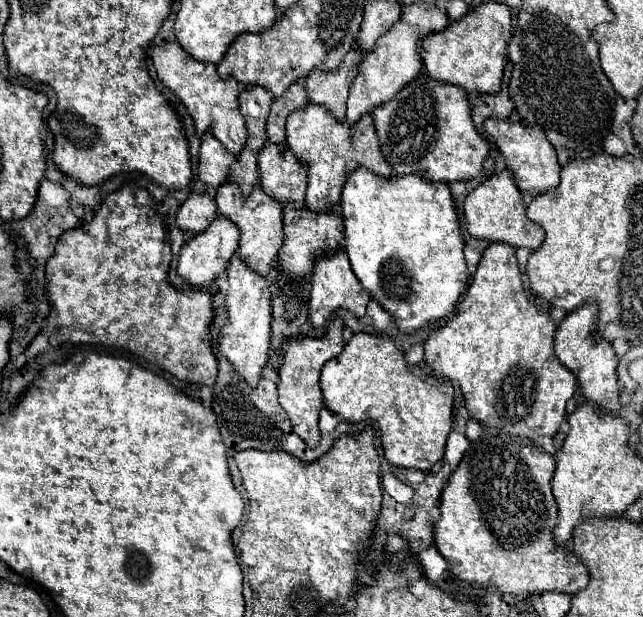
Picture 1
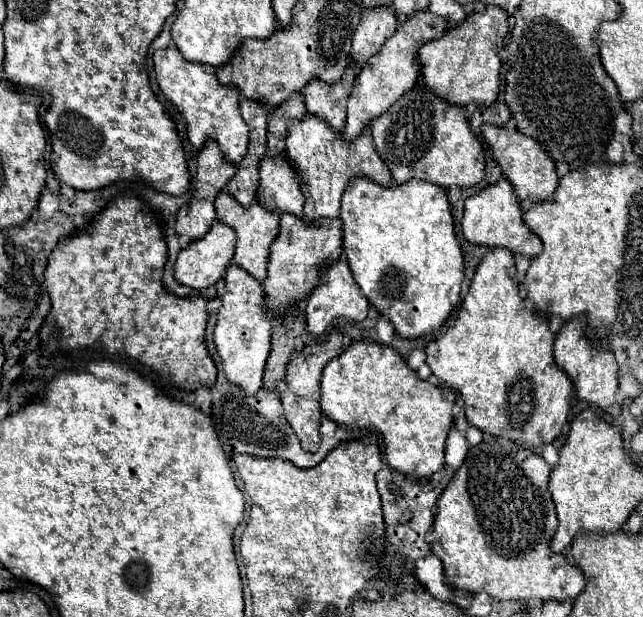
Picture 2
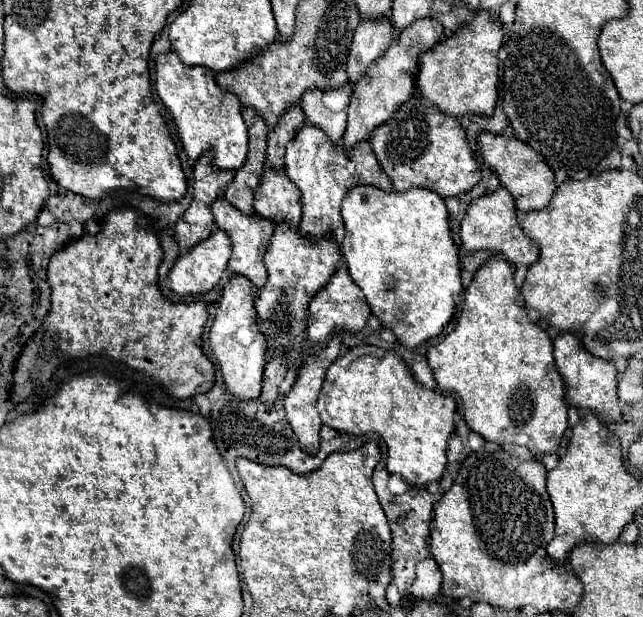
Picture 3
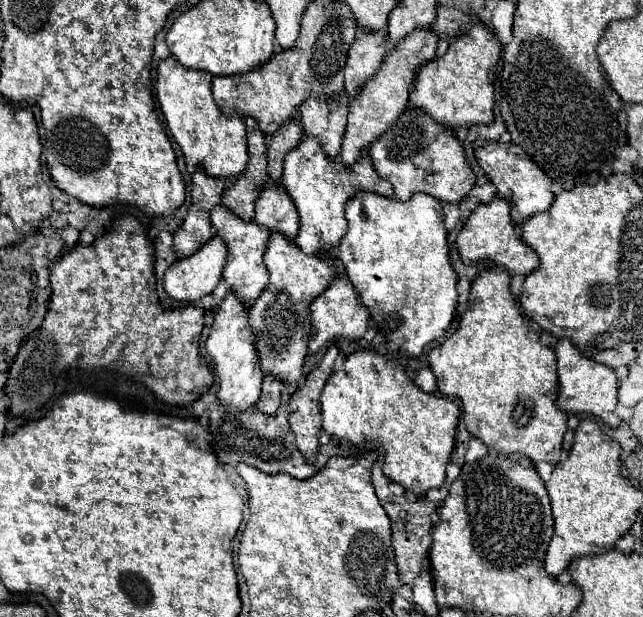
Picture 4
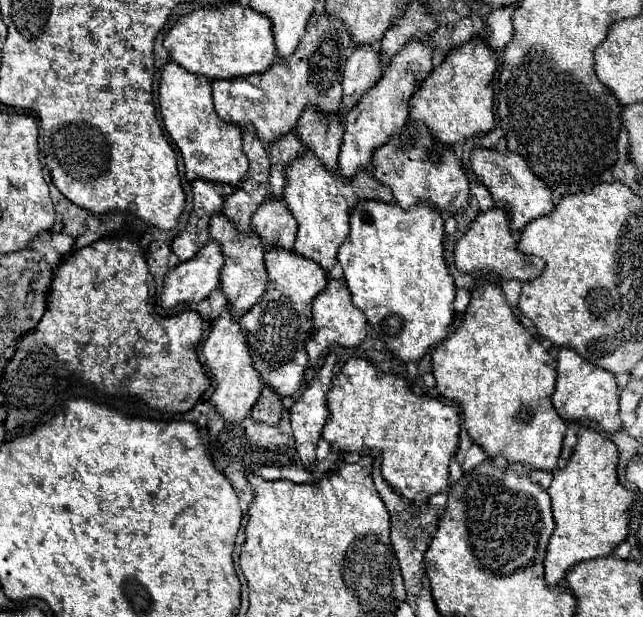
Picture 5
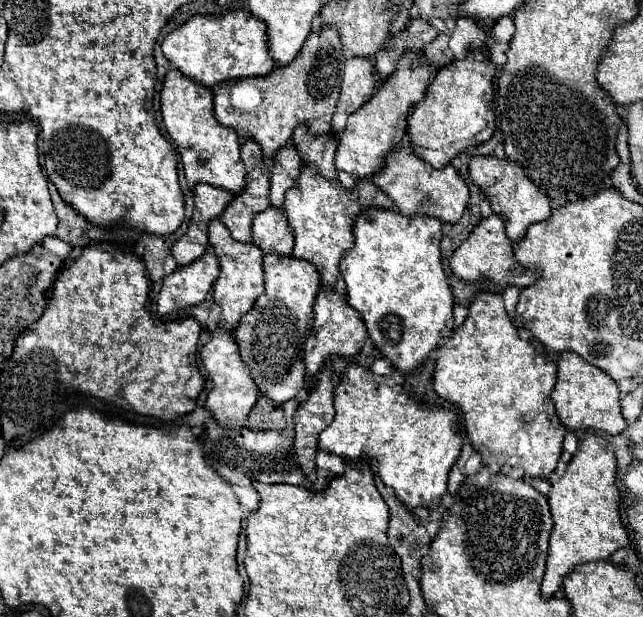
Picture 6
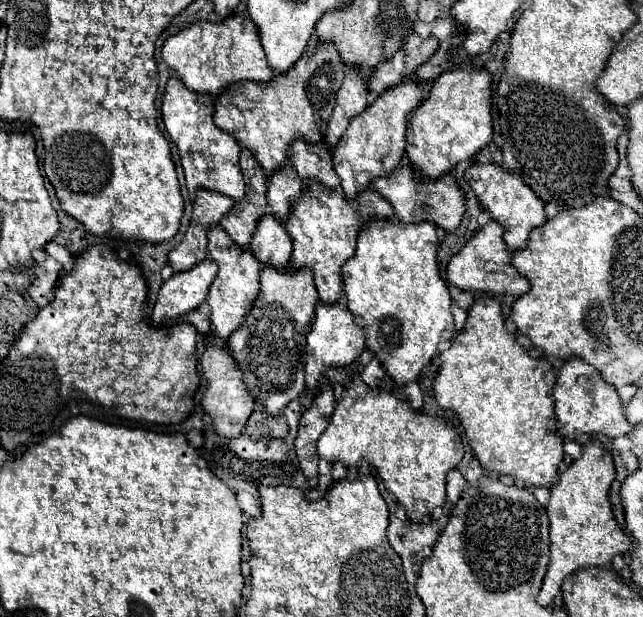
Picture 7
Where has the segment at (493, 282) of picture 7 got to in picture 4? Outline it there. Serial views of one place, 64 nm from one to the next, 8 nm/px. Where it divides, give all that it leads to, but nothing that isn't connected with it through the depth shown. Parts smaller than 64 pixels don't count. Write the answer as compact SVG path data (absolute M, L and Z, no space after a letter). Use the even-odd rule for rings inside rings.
M498 196L490 204L480 204L470 214L466 226L462 228L462 232L456 238L456 246L458 246L460 258L466 266L474 266L474 264L488 260L494 266L504 268L510 276L520 276L520 274L528 276L530 272L534 272L540 266L538 254L528 250L528 246L524 246L524 242L516 234L516 228L510 220L510 204Z

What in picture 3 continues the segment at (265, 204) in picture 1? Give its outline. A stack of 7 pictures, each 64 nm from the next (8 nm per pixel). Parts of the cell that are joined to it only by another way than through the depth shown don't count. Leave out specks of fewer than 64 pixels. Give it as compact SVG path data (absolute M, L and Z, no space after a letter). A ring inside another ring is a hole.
M216 200L212 204L212 214L214 214L214 222L220 230L224 230L230 240L232 240L232 256L230 256L230 262L228 262L228 272L230 276L234 274L242 274L246 276L254 288L262 288L266 284L266 266L264 266L264 252L268 248L268 242L270 242L270 236L274 232L274 226L272 222L268 220L262 220L258 216L244 216L240 214L240 210L236 210L234 206L228 206L228 202L222 200Z

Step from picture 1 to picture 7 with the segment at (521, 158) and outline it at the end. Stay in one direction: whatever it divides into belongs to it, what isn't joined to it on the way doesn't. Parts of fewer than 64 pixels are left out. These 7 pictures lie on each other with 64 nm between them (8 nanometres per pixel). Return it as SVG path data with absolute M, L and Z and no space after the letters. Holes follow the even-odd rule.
M472 164L464 172L464 180L474 190L480 206L490 212L492 220L500 222L500 226L504 230L504 242L510 252L526 248L530 232L546 222L544 202L540 202L540 198L536 198L536 194L532 194L532 190L528 186L524 186L524 182L520 180L518 174L508 174L498 164L486 164L486 166Z

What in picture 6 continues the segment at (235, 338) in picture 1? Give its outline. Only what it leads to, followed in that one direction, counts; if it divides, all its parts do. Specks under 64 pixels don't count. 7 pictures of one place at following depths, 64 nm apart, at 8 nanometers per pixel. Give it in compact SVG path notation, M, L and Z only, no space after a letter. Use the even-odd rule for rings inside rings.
M216 328L210 342L204 344L200 358L202 358L202 364L208 372L208 378L212 380L212 390L206 398L208 410L212 412L212 416L216 418L216 422L222 428L228 428L228 430L244 428L244 422L258 400L258 390L256 390L256 384L252 382L252 378L248 374L248 368L244 366L240 354L238 354L238 346L234 342L232 332Z

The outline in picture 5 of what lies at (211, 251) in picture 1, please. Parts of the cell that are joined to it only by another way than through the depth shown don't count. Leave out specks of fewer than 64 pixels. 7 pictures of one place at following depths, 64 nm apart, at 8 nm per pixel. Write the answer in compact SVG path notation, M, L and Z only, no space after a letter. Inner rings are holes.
M208 242L200 254L184 264L178 264L164 276L162 308L170 310L178 304L204 300L220 284L220 268L224 258L216 242Z

